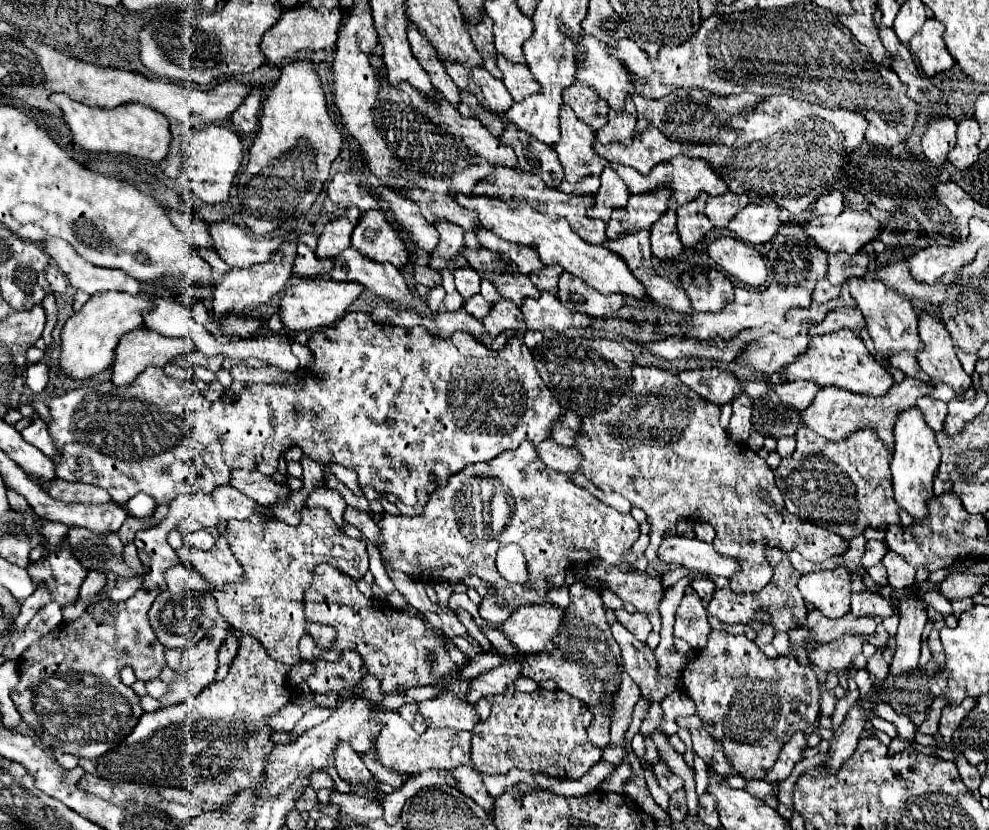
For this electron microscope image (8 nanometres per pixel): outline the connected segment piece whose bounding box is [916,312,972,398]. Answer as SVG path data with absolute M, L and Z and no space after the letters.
M924 312L920 318L920 340L924 344L924 348L916 354L920 368L930 378L936 378L936 380L952 386L956 390L958 398L962 398L966 388L972 386L972 380L962 370L962 366L956 358L954 344L950 340L950 334L946 332L944 324L938 318Z

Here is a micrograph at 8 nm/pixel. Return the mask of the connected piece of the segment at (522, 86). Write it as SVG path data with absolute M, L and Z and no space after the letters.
M498 56L496 64L502 70L502 82L506 84L508 92L512 94L514 100L524 100L526 96L536 94L540 90L536 80L528 72L526 64L514 64L514 62L506 60L504 56Z

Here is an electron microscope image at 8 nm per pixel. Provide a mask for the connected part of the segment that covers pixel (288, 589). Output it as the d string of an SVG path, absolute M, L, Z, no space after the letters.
M324 508L302 510L302 524L298 526L272 516L252 514L246 520L228 522L224 538L244 568L246 580L242 584L214 588L218 612L232 628L258 638L266 652L284 664L296 664L300 660L298 640L310 630L308 622L304 622L304 593L312 584L312 570L328 562L354 580L360 580L368 572L365 542L348 538L334 528L334 520Z

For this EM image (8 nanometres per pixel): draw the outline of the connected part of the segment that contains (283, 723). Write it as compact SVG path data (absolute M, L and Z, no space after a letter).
M286 704L286 708L282 708L280 712L272 714L270 720L266 720L266 724L272 728L272 730L282 730L282 732L290 732L294 730L294 726L298 724L298 720L304 716L302 708L300 706L294 706L294 704Z

